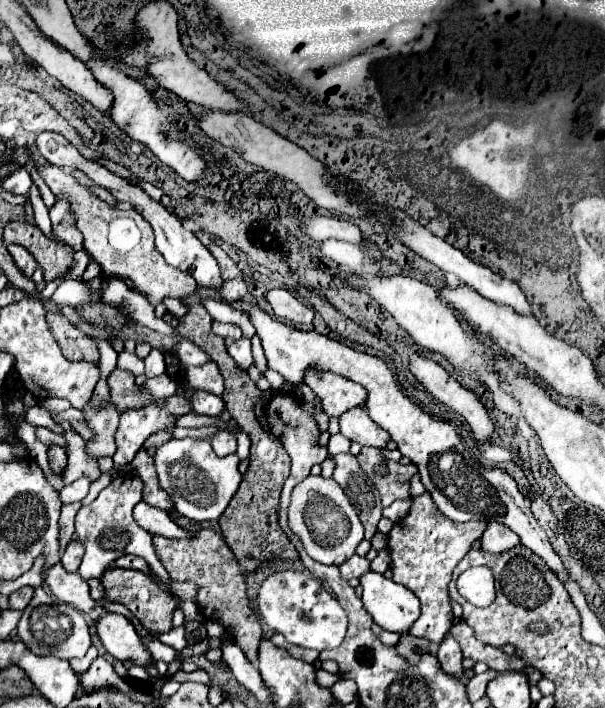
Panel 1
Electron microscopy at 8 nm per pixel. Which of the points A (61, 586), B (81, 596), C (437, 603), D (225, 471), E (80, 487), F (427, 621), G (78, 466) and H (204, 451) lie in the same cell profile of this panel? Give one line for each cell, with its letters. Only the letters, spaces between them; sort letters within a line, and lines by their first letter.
A B
C F
D H
E
G

